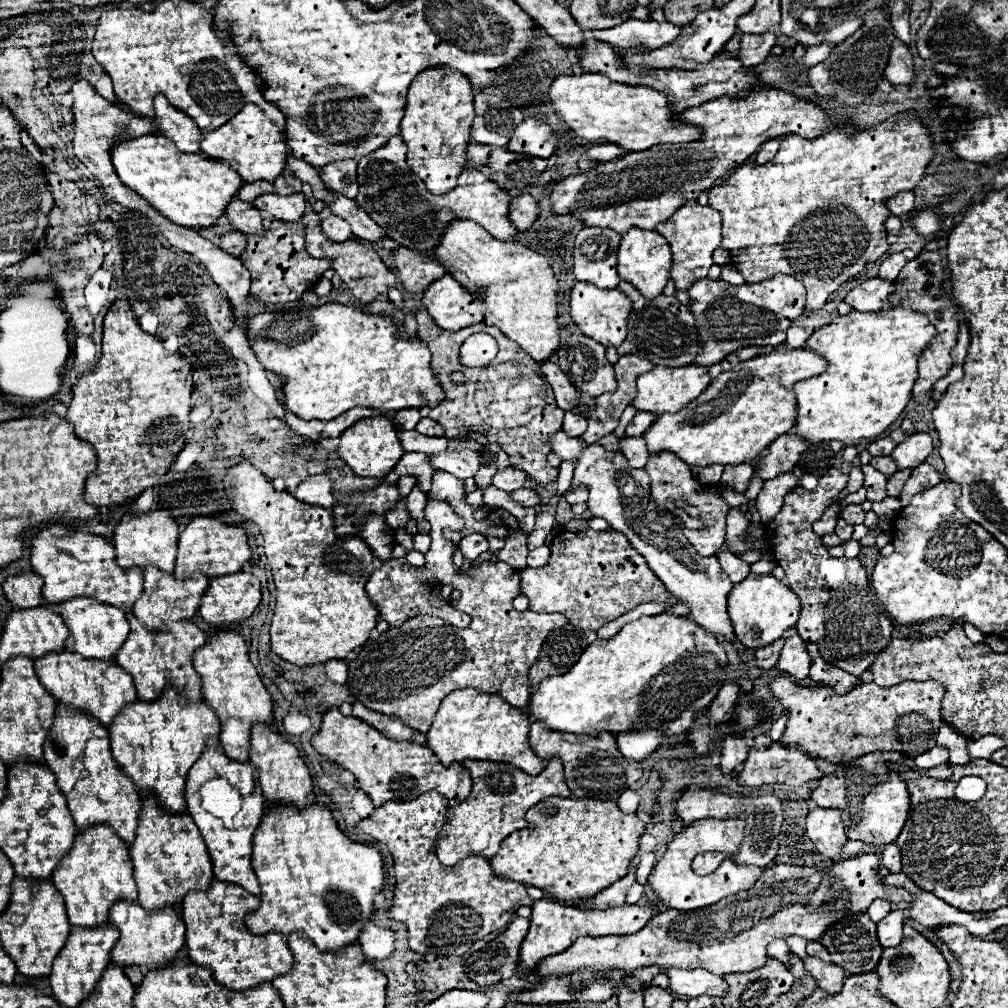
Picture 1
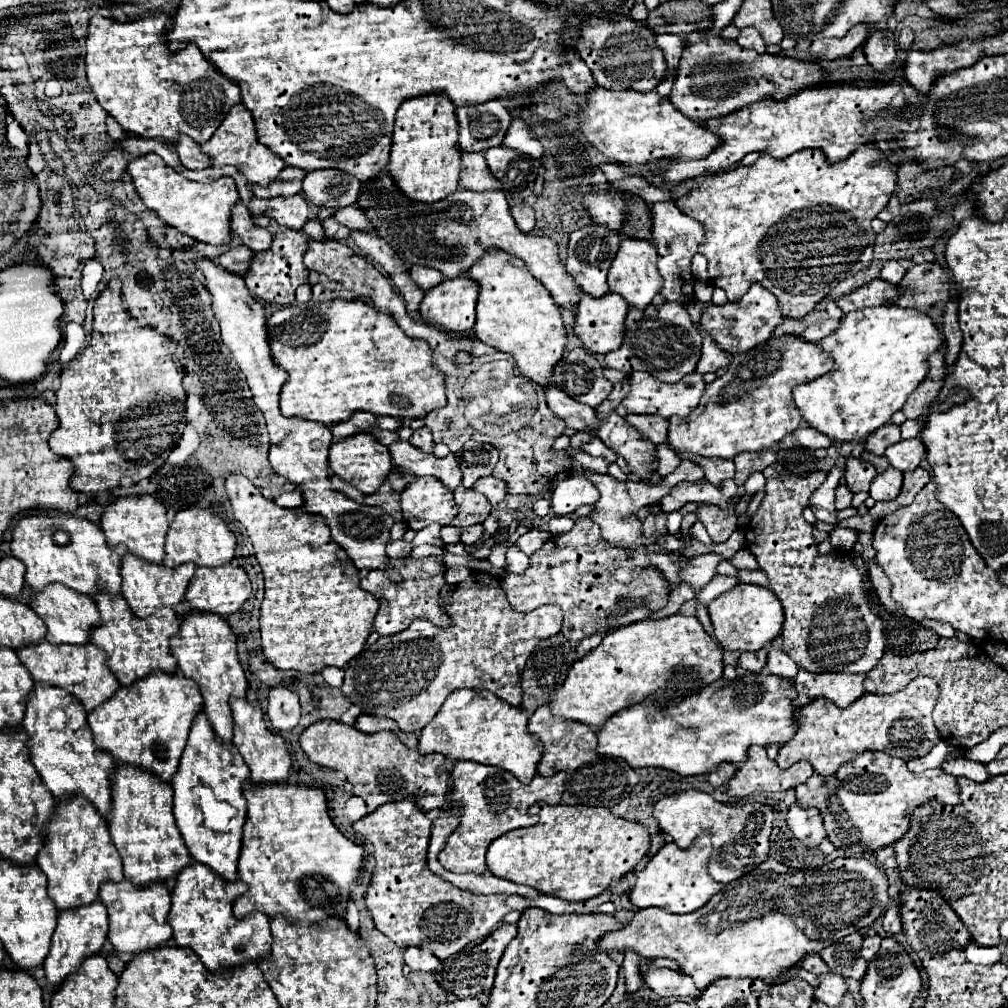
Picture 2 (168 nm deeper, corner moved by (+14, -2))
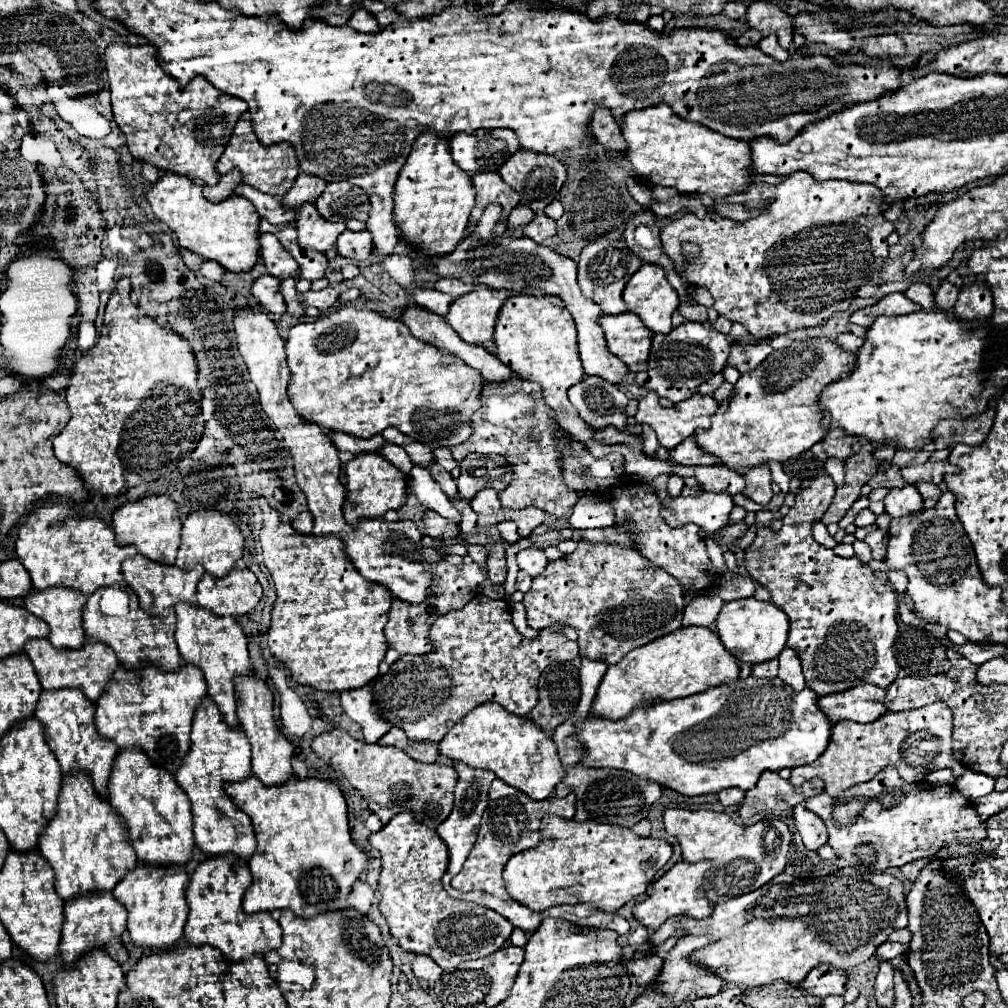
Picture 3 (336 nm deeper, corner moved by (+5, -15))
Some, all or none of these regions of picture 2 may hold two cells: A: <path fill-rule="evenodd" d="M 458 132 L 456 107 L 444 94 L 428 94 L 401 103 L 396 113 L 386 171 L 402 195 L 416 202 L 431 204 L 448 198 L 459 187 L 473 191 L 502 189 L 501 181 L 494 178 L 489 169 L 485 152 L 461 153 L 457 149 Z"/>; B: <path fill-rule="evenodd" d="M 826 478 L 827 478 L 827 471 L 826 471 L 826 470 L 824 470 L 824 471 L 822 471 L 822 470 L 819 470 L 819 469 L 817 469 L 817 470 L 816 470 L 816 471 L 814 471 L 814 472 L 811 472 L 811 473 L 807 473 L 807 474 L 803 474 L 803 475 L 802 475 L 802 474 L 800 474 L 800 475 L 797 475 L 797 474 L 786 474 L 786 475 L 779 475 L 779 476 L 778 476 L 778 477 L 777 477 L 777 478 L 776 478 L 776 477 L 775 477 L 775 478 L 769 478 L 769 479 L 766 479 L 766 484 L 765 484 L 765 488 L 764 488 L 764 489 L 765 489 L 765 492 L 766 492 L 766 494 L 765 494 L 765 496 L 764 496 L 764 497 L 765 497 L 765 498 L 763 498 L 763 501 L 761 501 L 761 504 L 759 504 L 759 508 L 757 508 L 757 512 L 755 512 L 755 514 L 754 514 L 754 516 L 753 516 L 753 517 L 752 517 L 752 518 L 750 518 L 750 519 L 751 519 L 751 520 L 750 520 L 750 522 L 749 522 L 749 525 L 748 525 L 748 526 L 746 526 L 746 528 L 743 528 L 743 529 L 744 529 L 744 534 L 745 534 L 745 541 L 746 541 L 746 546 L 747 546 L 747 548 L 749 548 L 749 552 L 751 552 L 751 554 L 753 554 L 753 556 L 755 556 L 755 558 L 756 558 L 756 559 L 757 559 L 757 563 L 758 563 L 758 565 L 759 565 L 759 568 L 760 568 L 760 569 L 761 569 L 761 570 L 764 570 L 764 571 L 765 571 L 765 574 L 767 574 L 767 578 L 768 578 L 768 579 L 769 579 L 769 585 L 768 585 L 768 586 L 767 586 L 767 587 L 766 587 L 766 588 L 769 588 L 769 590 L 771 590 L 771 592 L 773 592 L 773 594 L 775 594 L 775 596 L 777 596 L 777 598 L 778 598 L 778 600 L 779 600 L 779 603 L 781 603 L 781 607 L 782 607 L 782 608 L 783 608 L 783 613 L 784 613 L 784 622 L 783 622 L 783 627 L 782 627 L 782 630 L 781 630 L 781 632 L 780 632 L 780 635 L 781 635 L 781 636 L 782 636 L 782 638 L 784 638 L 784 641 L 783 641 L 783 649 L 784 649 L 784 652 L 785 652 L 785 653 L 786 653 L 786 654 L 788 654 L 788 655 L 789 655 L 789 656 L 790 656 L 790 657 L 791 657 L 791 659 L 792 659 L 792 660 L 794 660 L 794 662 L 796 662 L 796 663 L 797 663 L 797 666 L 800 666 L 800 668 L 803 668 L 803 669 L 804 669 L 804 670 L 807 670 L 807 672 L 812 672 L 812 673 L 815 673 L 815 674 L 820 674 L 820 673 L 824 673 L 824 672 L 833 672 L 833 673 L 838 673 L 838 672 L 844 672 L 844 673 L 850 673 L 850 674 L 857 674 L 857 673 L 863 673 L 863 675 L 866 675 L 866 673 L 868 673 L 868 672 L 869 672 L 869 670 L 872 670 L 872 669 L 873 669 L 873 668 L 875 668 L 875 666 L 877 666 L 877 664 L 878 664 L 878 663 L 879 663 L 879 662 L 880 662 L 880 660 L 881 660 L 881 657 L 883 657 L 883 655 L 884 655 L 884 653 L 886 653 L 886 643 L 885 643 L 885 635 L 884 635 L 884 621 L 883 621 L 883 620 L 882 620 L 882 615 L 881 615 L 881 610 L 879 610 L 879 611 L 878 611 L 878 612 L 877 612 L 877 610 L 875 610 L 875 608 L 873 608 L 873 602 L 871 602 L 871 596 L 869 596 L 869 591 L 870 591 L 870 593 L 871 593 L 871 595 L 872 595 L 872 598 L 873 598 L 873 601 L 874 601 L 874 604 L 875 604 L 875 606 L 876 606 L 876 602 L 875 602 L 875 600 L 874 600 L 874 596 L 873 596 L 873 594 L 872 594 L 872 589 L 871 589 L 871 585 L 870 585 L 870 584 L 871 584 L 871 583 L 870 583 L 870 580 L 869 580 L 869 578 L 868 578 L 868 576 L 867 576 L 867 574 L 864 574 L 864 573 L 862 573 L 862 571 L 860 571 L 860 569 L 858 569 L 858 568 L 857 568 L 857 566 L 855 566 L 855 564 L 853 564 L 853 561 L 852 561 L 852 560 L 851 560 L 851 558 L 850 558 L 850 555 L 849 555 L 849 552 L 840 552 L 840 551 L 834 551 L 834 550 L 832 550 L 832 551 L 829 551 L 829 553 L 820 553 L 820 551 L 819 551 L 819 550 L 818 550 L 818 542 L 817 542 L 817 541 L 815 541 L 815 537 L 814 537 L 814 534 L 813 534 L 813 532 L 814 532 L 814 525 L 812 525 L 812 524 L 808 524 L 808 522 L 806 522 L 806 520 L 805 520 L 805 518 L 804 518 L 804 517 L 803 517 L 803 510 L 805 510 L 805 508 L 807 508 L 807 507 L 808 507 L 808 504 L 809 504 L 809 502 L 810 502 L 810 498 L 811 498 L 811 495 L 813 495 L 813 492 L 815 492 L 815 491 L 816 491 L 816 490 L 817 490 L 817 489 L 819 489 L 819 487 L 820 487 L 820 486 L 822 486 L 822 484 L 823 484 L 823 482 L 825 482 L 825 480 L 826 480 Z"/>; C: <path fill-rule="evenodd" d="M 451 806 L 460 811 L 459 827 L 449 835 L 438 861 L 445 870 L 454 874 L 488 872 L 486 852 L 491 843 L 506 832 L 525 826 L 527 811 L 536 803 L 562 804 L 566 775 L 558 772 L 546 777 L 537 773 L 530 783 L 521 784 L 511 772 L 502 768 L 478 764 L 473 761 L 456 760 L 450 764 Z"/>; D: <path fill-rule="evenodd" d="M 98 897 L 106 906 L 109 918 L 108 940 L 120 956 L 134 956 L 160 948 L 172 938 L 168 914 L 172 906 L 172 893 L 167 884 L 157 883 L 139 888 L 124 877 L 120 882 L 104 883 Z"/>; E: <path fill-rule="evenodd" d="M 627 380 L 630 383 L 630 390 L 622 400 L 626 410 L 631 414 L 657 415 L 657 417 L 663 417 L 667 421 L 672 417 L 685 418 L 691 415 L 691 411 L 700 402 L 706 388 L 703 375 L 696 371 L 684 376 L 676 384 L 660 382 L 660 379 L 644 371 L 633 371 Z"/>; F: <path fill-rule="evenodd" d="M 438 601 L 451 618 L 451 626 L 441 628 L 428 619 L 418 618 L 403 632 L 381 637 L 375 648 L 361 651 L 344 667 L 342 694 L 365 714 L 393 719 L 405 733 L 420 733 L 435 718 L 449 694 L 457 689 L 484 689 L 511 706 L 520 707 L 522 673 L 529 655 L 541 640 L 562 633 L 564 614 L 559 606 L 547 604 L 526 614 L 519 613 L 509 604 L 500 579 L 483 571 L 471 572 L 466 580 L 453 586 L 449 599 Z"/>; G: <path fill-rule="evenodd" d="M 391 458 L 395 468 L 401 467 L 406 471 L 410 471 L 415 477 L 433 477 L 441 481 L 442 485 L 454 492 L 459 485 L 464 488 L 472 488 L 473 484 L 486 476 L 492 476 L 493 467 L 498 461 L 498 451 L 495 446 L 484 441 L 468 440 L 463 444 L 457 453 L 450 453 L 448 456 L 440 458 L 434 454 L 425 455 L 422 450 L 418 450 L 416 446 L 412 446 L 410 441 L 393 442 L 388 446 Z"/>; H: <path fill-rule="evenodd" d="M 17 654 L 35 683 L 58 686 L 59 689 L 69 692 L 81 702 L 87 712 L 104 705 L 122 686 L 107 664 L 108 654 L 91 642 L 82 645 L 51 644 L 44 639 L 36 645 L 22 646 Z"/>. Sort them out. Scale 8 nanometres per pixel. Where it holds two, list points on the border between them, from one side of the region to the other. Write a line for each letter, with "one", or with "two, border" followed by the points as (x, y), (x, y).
A: two, border (462, 153), (460, 155), (458, 179), (460, 186)
B: one
C: one
D: one
E: one
F: one
G: two, border (455, 453), (454, 456), (461, 472), (462, 484)
H: one

